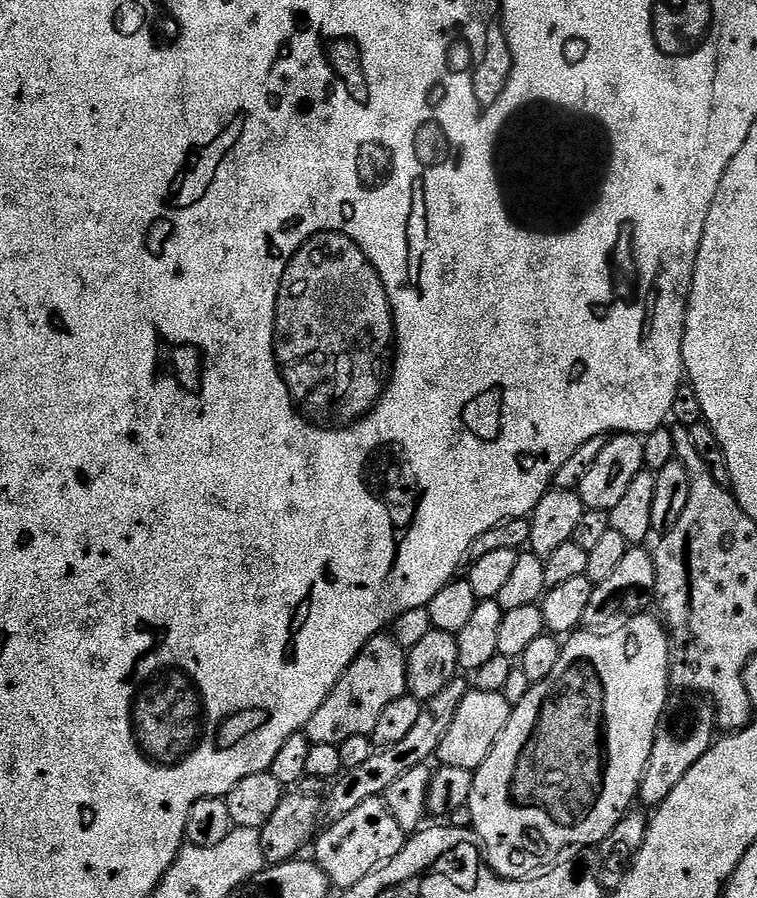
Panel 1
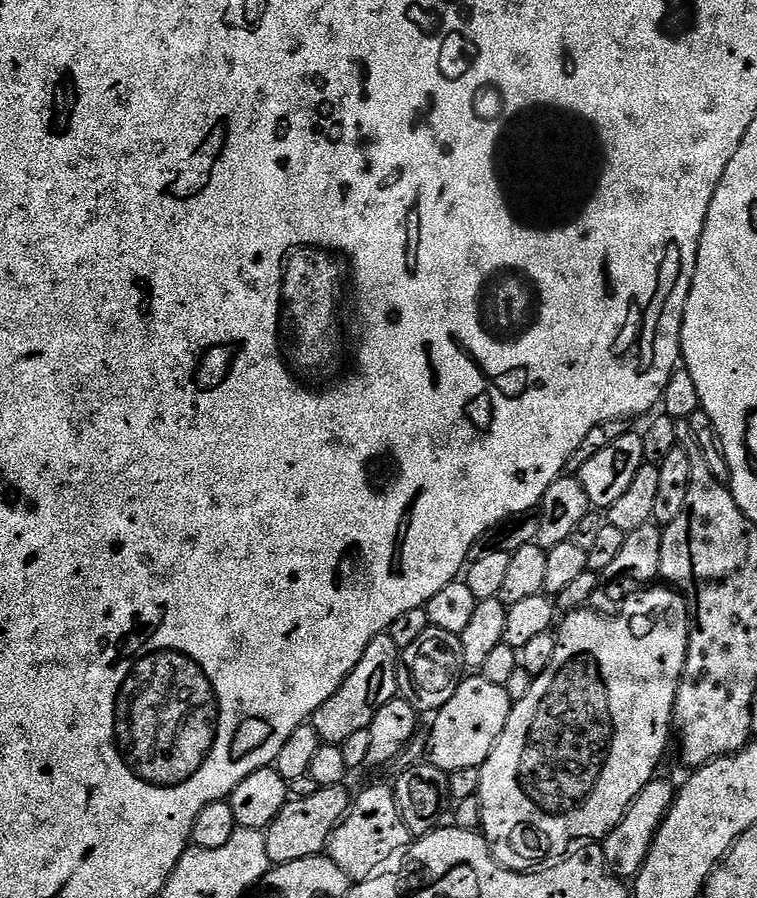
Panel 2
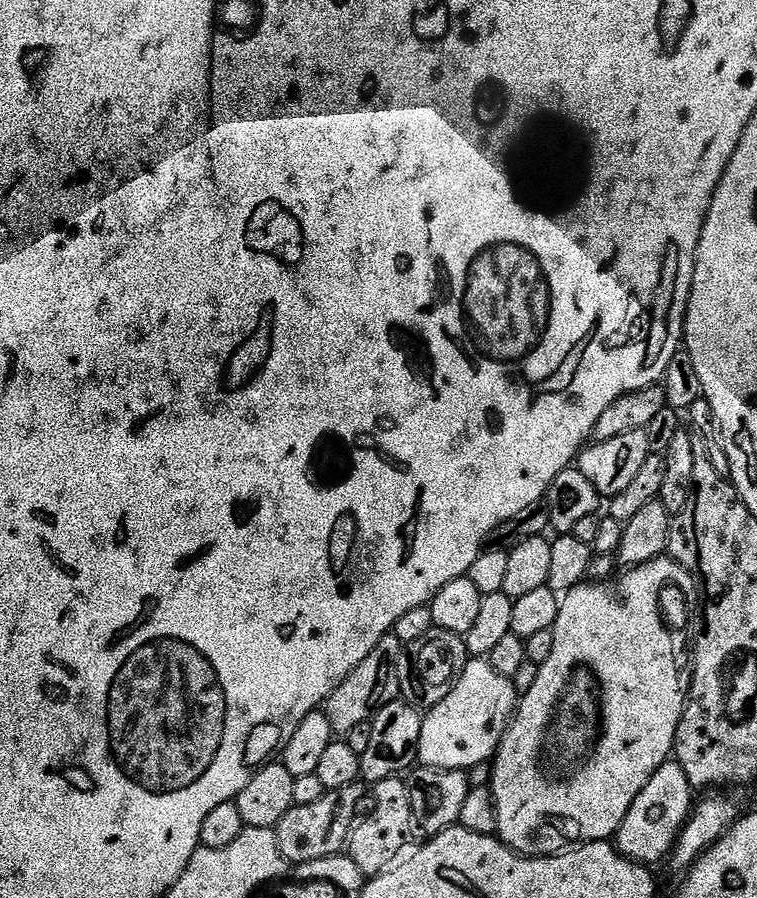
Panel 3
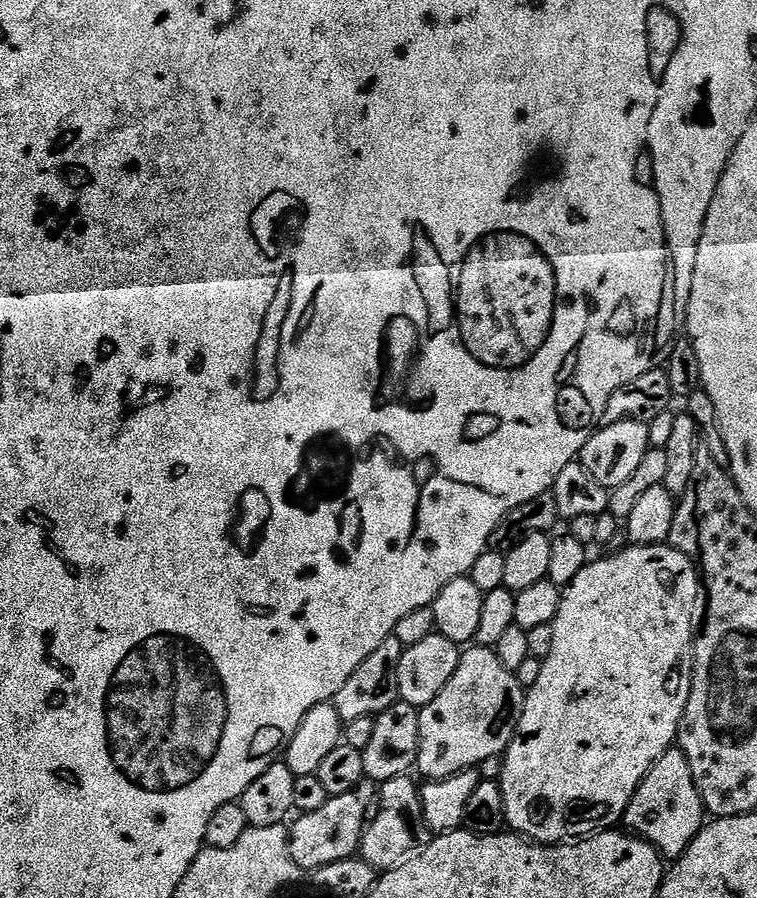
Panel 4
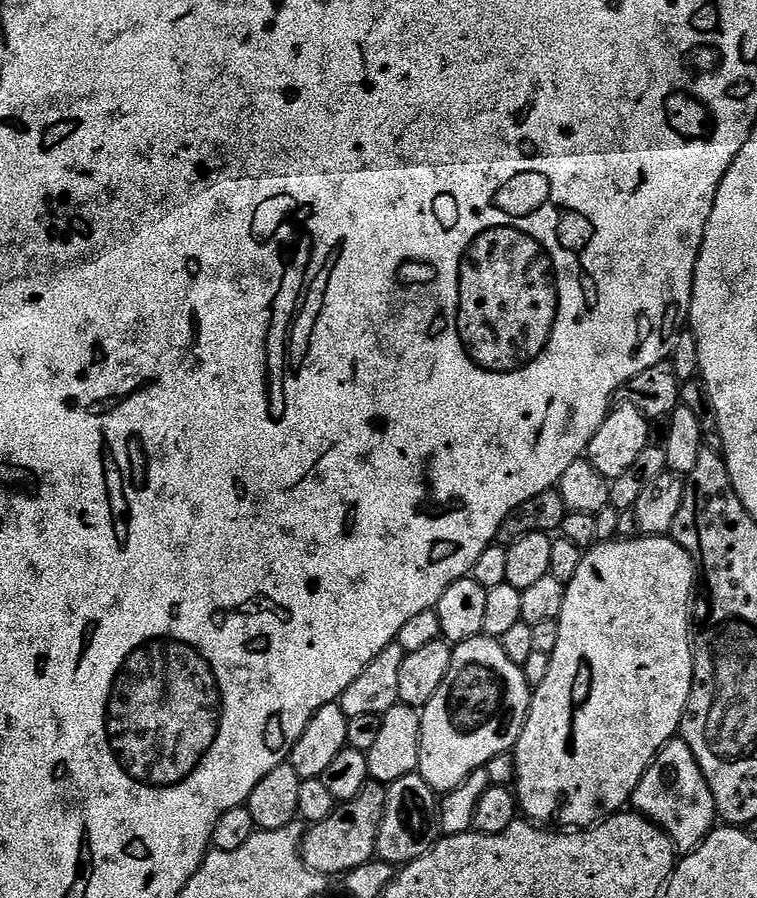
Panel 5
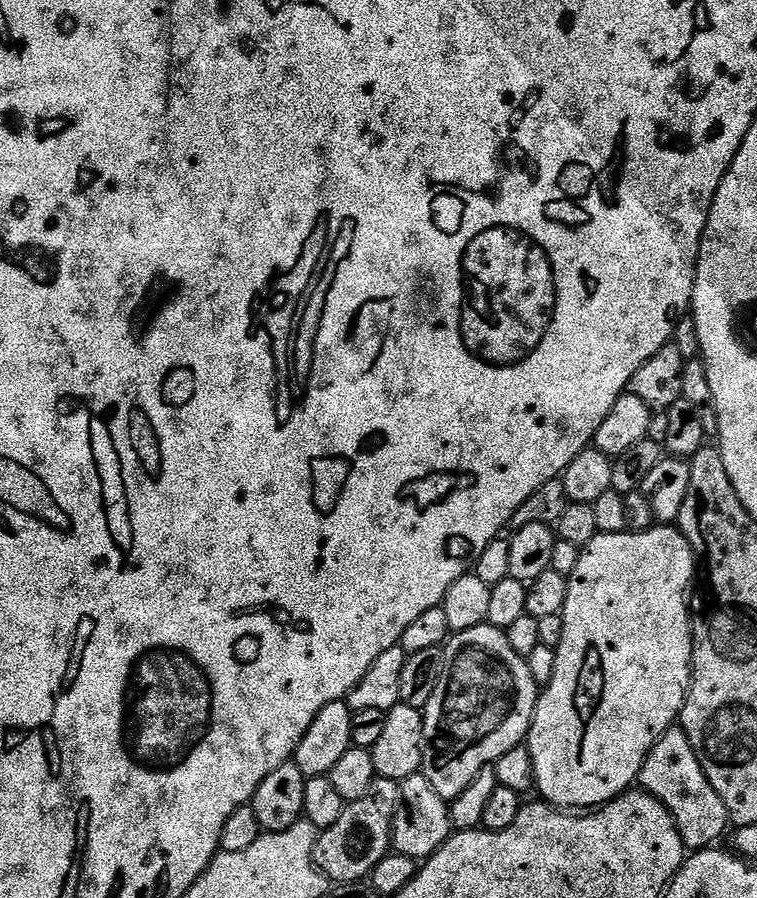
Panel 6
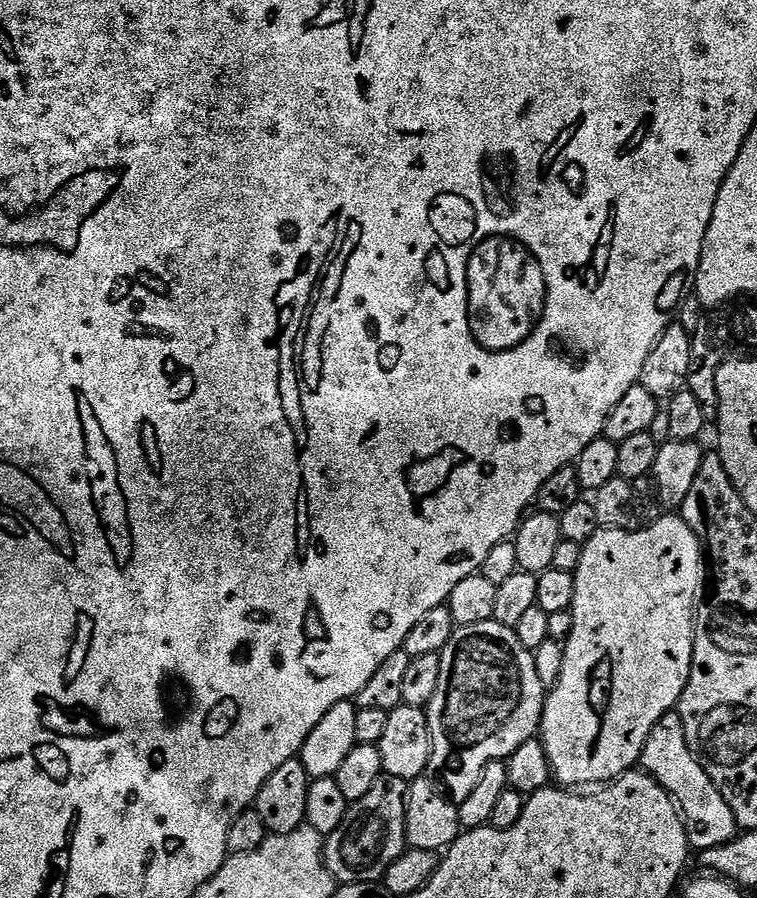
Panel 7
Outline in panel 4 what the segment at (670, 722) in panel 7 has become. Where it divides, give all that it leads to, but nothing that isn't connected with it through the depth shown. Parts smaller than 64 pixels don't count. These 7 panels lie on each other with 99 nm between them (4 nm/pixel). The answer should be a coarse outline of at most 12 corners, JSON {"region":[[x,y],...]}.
{"region":[[679,746],[654,762],[623,827],[675,862],[706,823]]}

